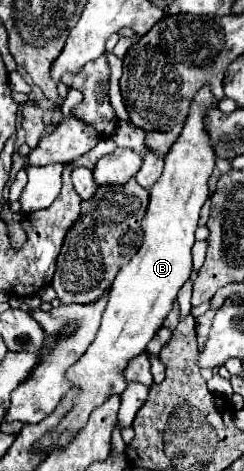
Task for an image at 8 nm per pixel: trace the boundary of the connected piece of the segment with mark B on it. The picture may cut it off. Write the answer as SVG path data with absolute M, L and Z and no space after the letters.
M205 83L197 91L189 107L189 115L179 139L165 155L163 175L151 187L151 201L141 223L143 243L137 255L127 265L123 265L119 275L115 277L97 337L89 345L87 353L67 371L67 377L81 387L75 409L67 413L67 417L63 419L63 423L57 425L57 431L53 435L43 437L41 443L35 445L37 449L51 453L59 447L65 447L73 439L73 435L87 423L87 417L95 407L99 407L109 395L125 391L127 383L123 371L127 363L145 351L149 339L157 333L167 313L171 311L179 289L189 279L193 271L191 247L195 245L197 221L201 207L209 199L209 177L215 169L217 159L211 135L207 135L205 119L207 111L217 107L219 99L215 99L209 83Z

